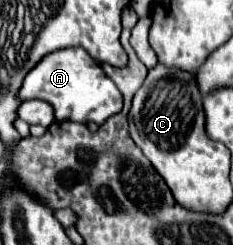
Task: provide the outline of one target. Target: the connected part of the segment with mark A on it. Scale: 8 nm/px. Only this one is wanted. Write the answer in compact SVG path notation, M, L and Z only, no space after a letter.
M64 48L44 56L24 78L22 100L40 98L52 104L56 120L72 120L72 122L96 122L102 124L110 116L122 110L122 94L116 84L102 72L98 62L90 58L90 54L82 48Z

